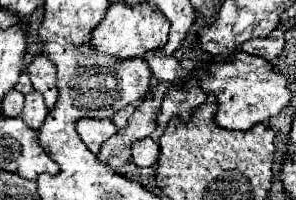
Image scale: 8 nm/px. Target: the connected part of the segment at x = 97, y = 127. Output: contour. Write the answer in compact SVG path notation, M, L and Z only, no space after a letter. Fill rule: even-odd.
M82 118L78 120L78 126L76 126L80 138L84 140L86 148L94 154L100 152L100 146L118 132L118 128L114 126L112 120L88 120L88 118Z

